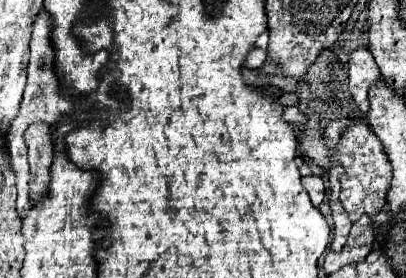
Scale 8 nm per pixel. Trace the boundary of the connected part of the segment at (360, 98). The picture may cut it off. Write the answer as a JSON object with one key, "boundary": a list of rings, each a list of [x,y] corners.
{"boundary":[[[356,49],[350,55],[348,61],[348,79],[350,79],[350,93],[354,101],[358,103],[360,111],[366,113],[370,109],[368,105],[368,87],[374,85],[374,81],[380,81],[380,69],[374,63],[374,57],[368,49]]]}

